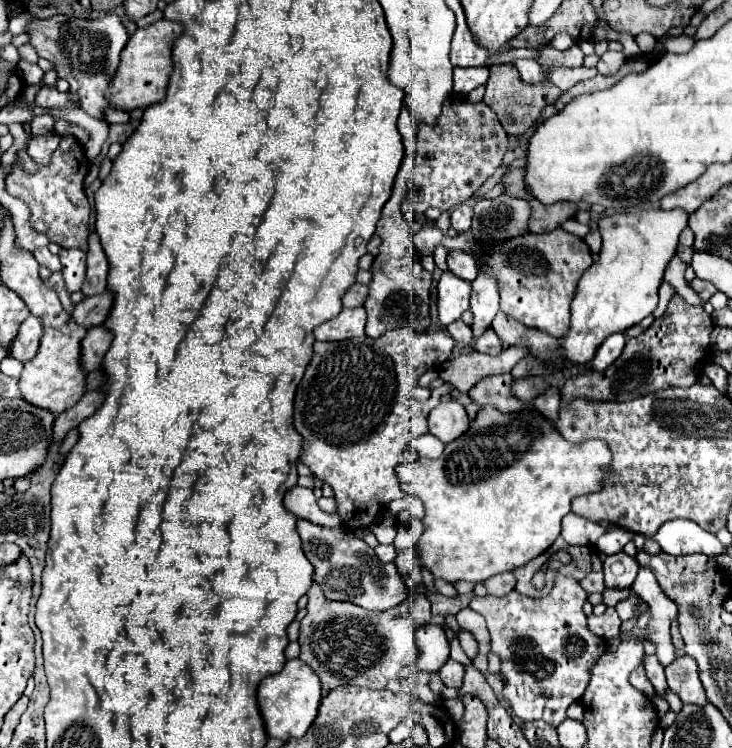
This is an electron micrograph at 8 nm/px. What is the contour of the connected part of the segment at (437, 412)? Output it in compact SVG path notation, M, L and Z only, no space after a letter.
M456 400L440 402L430 414L428 414L428 430L444 444L460 438L468 430L470 418L462 404Z

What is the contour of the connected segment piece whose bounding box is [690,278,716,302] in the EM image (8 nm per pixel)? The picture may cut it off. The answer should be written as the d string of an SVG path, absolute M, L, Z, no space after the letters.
M694 278L694 280L690 282L690 286L700 294L700 298L702 298L704 302L708 302L708 300L710 300L710 296L714 296L714 294L716 294L714 284L710 284L710 282L702 282L700 278Z

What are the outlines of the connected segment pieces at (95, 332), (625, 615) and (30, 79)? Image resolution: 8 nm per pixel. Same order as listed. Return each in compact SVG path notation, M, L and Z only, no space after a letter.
M94 326L88 330L86 338L82 340L82 368L86 372L92 372L102 366L102 358L110 348L112 340L114 334L110 334L106 326Z
M628 596L628 600L616 604L616 612L620 614L622 620L628 620L636 614L636 604L638 604L638 596Z
M24 60L18 62L18 72L29 85L40 84L44 75L44 71L37 65L31 64Z

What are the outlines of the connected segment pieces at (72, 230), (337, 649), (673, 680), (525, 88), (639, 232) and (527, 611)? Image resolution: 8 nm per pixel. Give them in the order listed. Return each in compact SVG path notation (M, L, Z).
M64 136L52 154L52 162L48 166L38 166L34 174L26 172L16 160L12 174L6 178L6 190L14 198L28 204L32 212L30 224L36 232L46 234L50 242L56 242L62 248L88 250L88 218L92 212L92 206L84 194L84 178L88 170L90 160L86 158L82 144L76 138Z
M312 582L308 590L308 614L300 622L300 658L320 676L322 686L334 690L342 684L384 688L386 676L382 674L382 658L386 650L384 626L400 626L400 638L404 642L404 622L410 618L408 602L402 602L386 612L372 612L352 602L334 602L326 600L318 582Z
M680 656L672 664L668 664L666 680L668 680L668 688L676 692L682 698L682 702L690 702L698 706L706 704L706 694L698 678L698 664L694 662L694 658Z
M494 64L490 68L490 78L486 82L486 94L484 94L484 102L496 112L500 124L504 126L504 130L510 136L518 136L524 134L534 120L540 116L542 108L548 104L554 104L558 100L562 92L552 86L552 84L540 84L540 86L530 86L526 82L520 80L520 74L514 66L510 64Z
M642 208L626 210L602 216L598 220L598 230L602 234L602 250L598 262L594 262L578 282L576 298L572 302L572 322L566 338L560 338L562 358L570 364L586 364L594 358L594 350L614 332L624 332L626 328L638 324L656 310L658 288L664 278L664 270L674 258L678 248L678 236L688 224L686 210L662 210L662 208Z
M554 572L554 586L552 592L540 600L528 598L512 590L506 596L474 596L470 602L470 608L480 612L486 622L488 630L492 636L492 652L500 656L502 670L500 674L504 676L504 692L502 696L510 702L512 712L520 720L544 720L550 726L560 726L566 720L566 710L572 702L580 700L588 680L590 680L590 670L594 668L594 662L606 652L606 640L592 634L588 630L586 616L582 612L582 606L586 602L586 592L574 578L566 578L560 572Z

